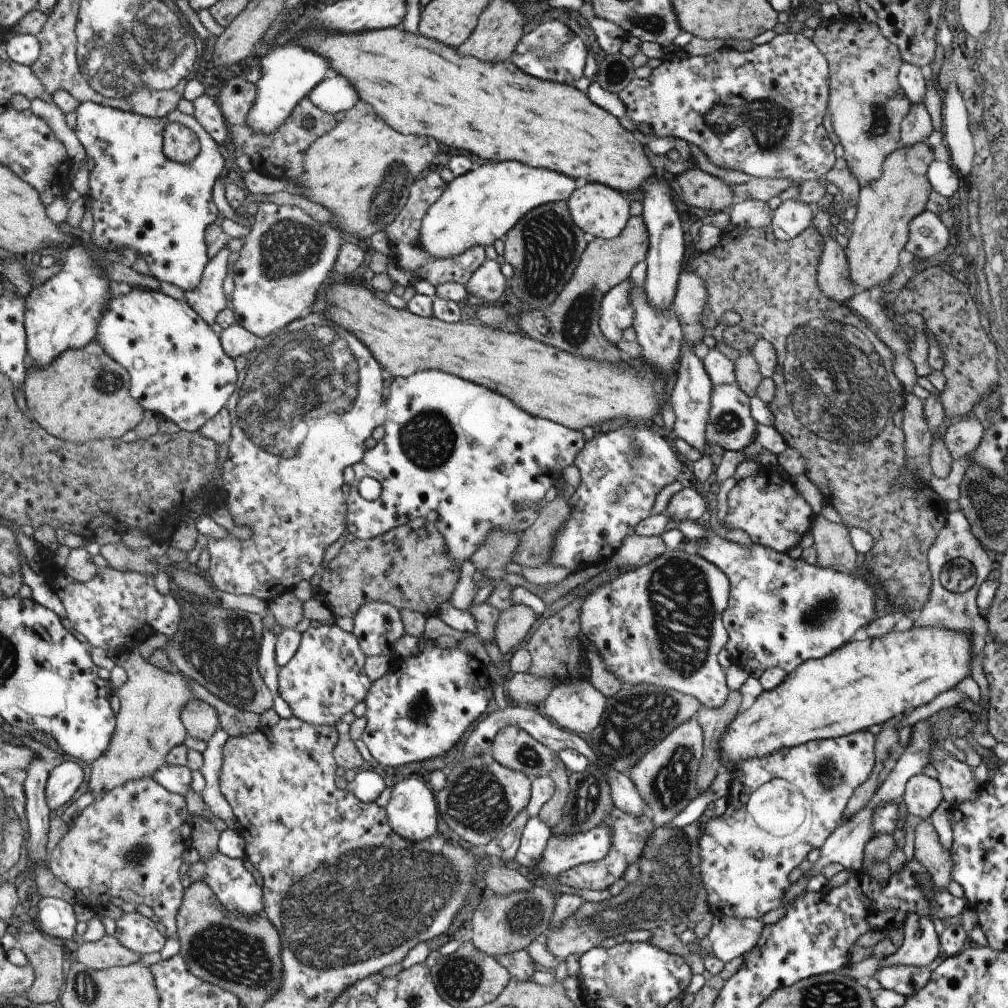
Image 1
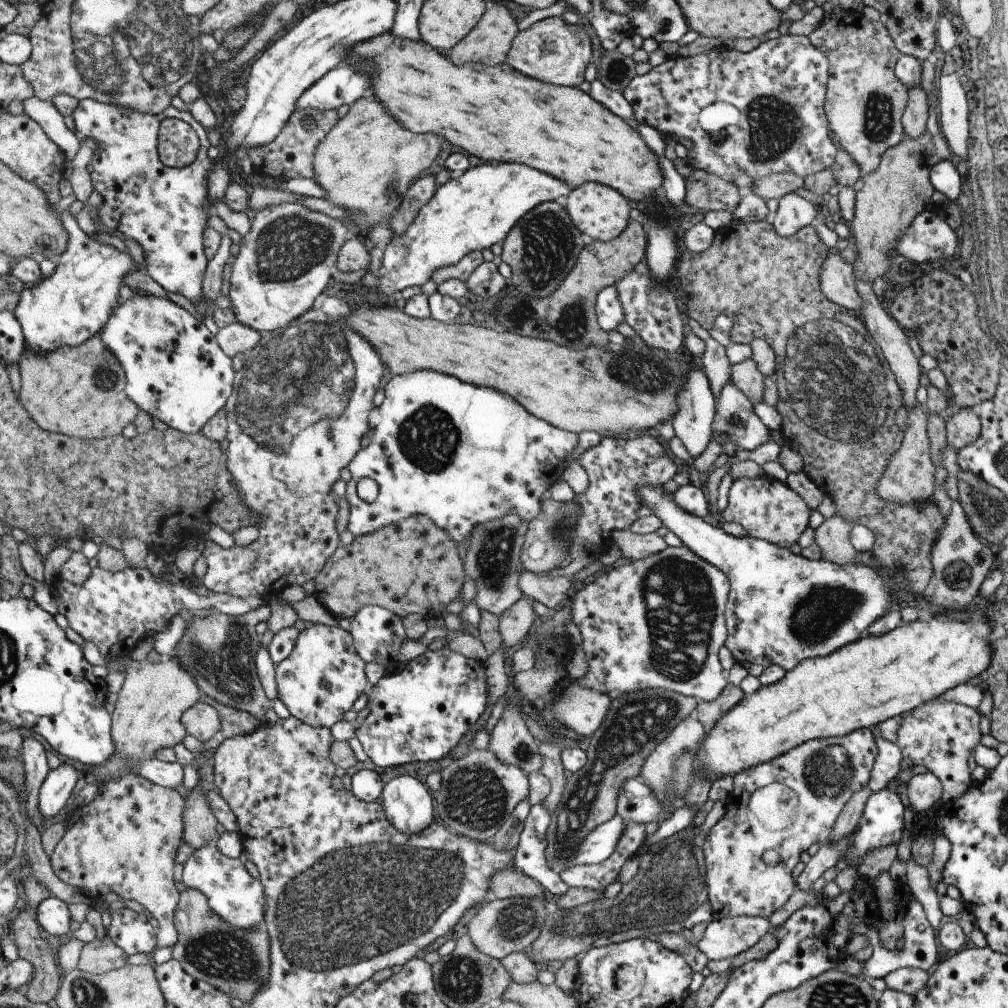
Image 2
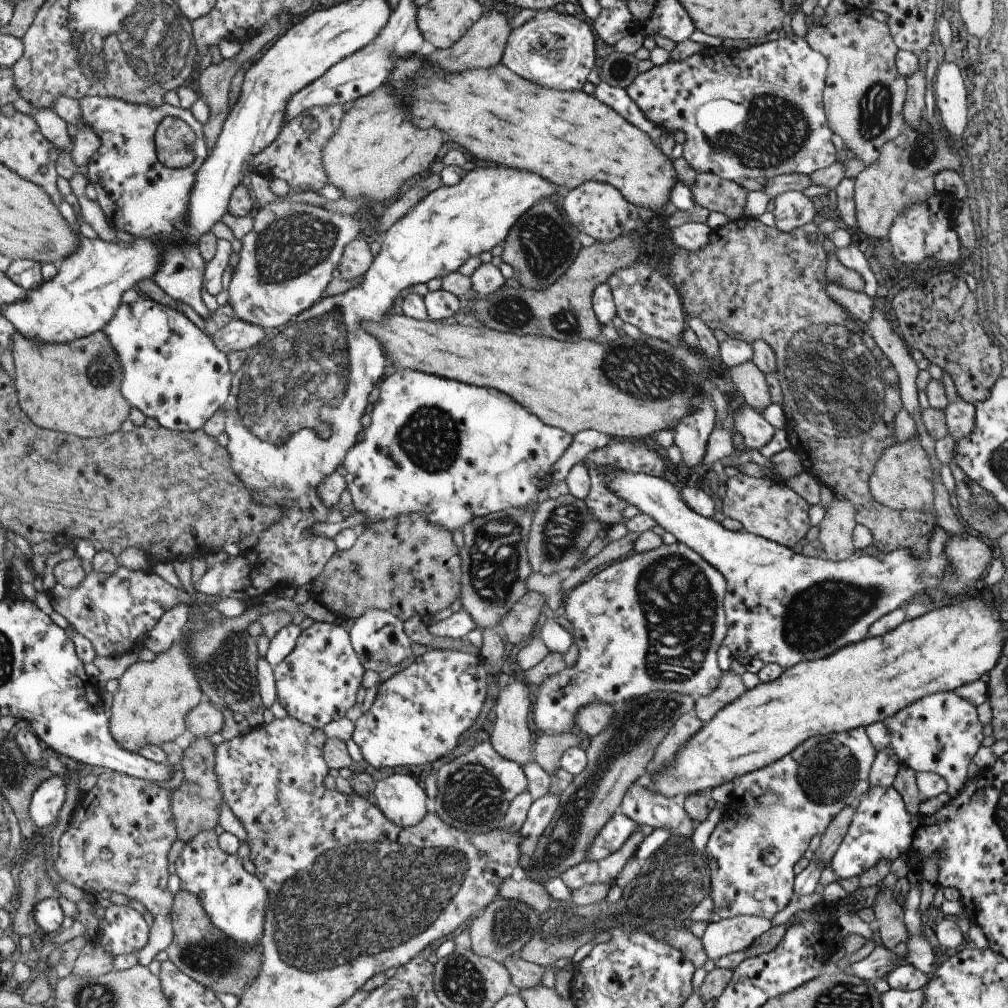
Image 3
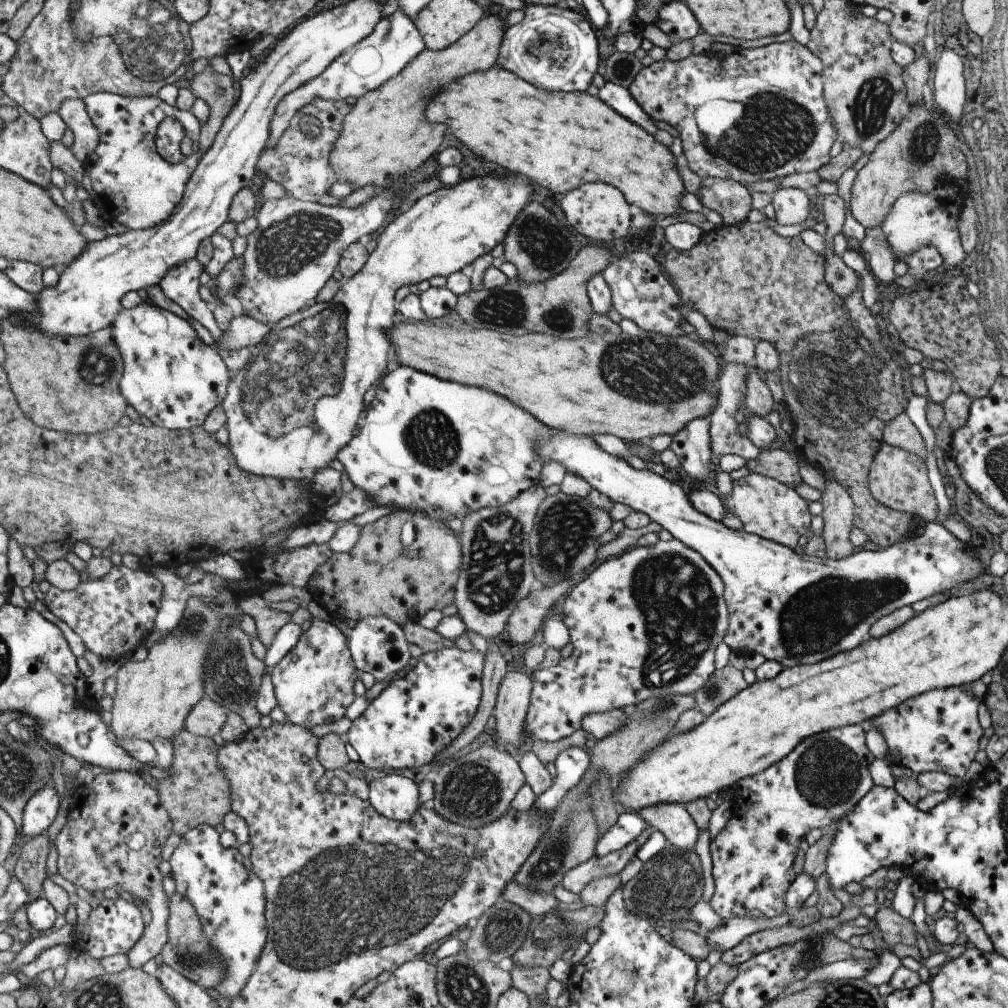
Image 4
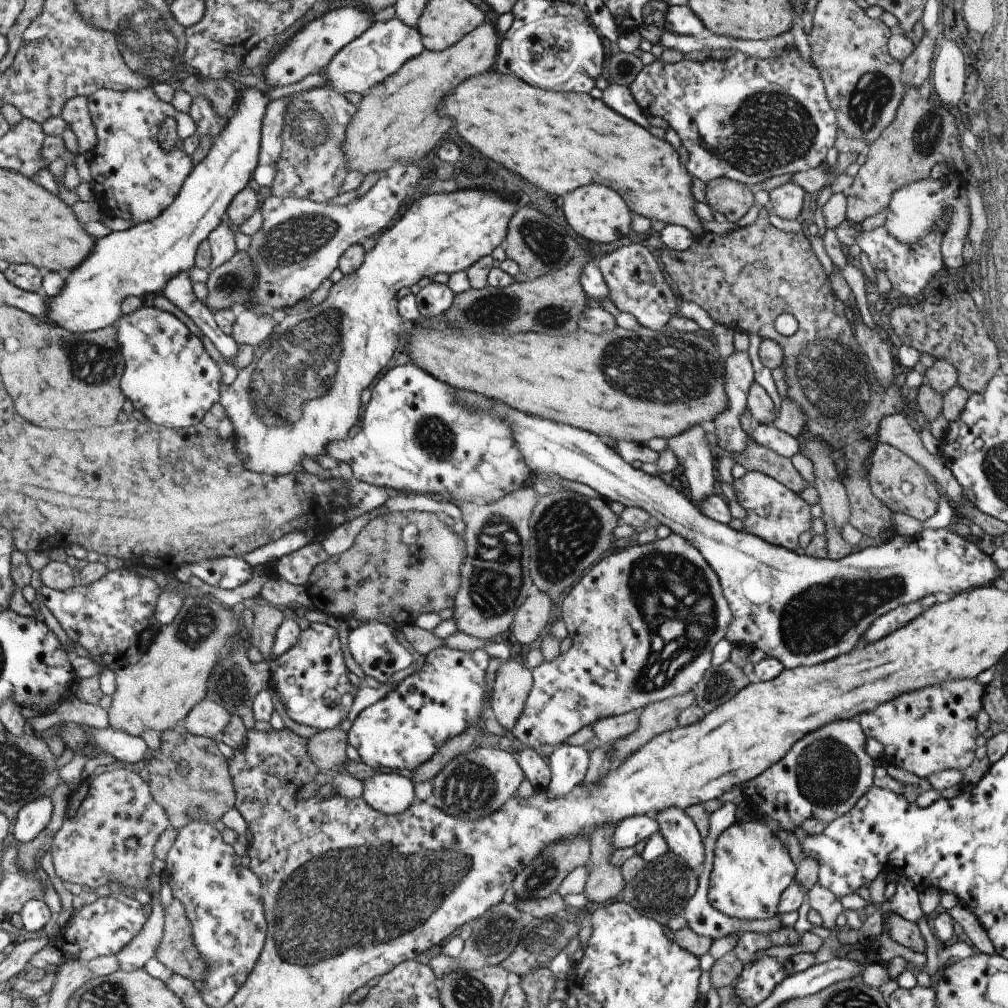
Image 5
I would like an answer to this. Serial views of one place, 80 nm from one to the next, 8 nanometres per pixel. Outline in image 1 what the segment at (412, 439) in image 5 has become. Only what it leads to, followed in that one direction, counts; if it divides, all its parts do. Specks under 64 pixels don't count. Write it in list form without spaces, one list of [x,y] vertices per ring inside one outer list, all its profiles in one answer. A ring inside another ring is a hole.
[[[417,371],[408,377],[394,377],[389,387],[389,397],[385,402],[385,424],[383,424],[383,438],[377,441],[371,449],[366,449],[362,460],[356,462],[354,479],[350,483],[350,490],[347,494],[347,530],[349,537],[367,540],[385,534],[392,528],[401,526],[411,519],[422,518],[435,525],[435,528],[442,534],[446,553],[455,566],[460,566],[465,560],[482,545],[484,538],[493,528],[507,531],[508,533],[522,533],[537,518],[537,504],[548,498],[553,490],[553,485],[560,478],[563,468],[572,465],[576,454],[583,448],[584,436],[581,431],[567,428],[566,426],[532,417],[519,407],[516,407],[510,400],[500,394],[489,392],[483,386],[463,380],[458,376],[444,373],[443,371]],[[364,476],[374,478],[381,485],[379,498],[368,501],[359,496],[357,482]]]

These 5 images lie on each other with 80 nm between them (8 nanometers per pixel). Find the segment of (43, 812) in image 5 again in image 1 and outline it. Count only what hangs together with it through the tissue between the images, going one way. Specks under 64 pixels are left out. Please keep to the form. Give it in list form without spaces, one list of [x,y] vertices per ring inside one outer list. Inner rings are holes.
[[[67,760],[58,767],[51,768],[46,786],[50,809],[57,810],[63,804],[67,804],[77,794],[83,780],[85,780],[85,772],[83,772],[81,764],[73,762],[73,760]]]

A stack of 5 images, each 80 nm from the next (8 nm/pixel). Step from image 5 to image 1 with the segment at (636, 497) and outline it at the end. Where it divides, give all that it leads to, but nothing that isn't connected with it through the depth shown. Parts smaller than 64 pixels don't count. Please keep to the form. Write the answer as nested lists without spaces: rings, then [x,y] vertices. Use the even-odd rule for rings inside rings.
[[[672,519],[674,522],[678,523],[677,529],[686,538],[689,550],[694,554],[699,555],[704,558],[707,562],[714,564],[719,570],[723,571],[723,574],[727,577],[729,581],[729,592],[728,599],[721,613],[721,620],[723,626],[725,627],[727,633],[727,642],[724,644],[724,649],[729,653],[730,662],[733,665],[740,666],[744,671],[750,673],[754,670],[765,670],[768,668],[779,667],[784,670],[788,675],[792,670],[795,670],[796,666],[799,666],[802,662],[807,659],[820,659],[825,655],[828,655],[831,651],[839,648],[841,645],[845,644],[853,633],[861,626],[866,626],[866,624],[871,620],[873,616],[874,605],[873,605],[873,594],[871,587],[867,585],[863,580],[859,578],[854,578],[851,575],[845,573],[838,573],[832,571],[829,567],[817,567],[815,565],[804,563],[801,559],[792,560],[787,556],[787,553],[778,553],[770,548],[761,546],[759,544],[752,544],[751,546],[744,547],[736,543],[731,543],[722,538],[723,536],[714,535],[709,528],[702,528],[702,522],[697,525],[697,522],[684,519],[683,521],[677,521]]]

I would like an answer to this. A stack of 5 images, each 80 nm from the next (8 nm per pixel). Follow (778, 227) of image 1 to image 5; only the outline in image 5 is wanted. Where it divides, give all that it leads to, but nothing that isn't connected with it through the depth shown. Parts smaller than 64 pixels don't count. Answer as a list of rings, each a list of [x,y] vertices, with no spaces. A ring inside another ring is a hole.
[[[791,181],[768,192],[768,208],[779,218],[797,220],[802,211],[805,192]]]

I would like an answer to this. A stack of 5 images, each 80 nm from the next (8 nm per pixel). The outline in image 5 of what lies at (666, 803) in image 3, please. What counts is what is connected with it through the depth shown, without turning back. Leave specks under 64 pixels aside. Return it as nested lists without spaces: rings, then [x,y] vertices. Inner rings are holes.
[[[677,807],[661,809],[658,813],[649,812],[647,816],[655,819],[658,832],[673,854],[680,856],[689,870],[696,873],[703,862],[702,838],[693,821]]]

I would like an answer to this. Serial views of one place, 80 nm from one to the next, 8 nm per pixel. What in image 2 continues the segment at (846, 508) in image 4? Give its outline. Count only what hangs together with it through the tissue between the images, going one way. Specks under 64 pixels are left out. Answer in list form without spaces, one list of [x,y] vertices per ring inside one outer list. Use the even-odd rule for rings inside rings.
[[[835,514],[824,518],[821,524],[814,528],[812,534],[814,543],[820,550],[820,558],[836,565],[851,565],[857,551],[850,543],[852,525]]]

